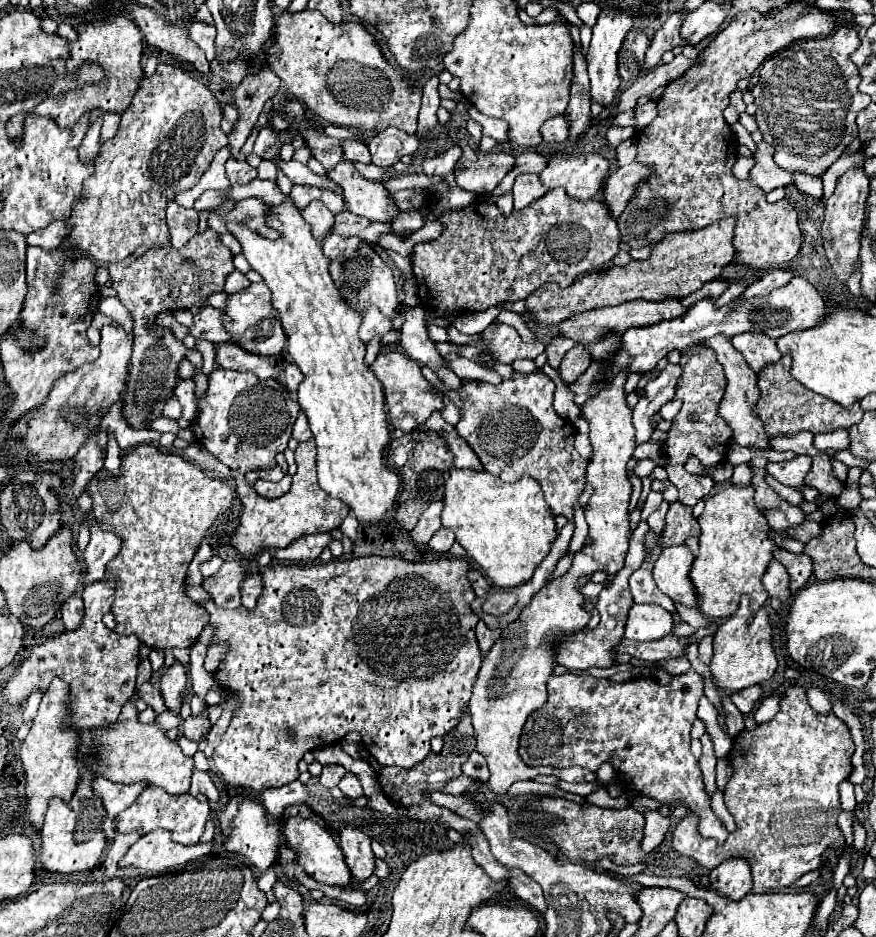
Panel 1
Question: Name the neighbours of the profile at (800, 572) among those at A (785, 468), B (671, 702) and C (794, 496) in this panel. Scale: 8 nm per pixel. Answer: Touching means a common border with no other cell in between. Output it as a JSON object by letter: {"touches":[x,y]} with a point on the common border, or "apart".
{"A":"apart","B":"apart","C":"apart"}

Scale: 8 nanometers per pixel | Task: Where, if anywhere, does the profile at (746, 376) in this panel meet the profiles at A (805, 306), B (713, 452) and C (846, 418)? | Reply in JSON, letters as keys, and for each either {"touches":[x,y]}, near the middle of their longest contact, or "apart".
{"A":{"touches":[717,335]},"B":{"touches":[725,389]},"C":{"touches":[755,411]}}

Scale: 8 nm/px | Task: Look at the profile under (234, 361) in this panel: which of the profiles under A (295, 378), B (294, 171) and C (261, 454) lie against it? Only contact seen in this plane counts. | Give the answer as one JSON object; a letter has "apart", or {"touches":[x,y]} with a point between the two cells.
{"A":{"touches":[282,375]},"B":"apart","C":{"touches":[253,374]}}

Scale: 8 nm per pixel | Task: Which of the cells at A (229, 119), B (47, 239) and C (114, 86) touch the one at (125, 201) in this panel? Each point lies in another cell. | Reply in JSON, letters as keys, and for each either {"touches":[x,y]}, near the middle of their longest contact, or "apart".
{"A":{"touches":[221,121]},"B":{"touches":[71,229]},"C":{"touches":[133,96]}}

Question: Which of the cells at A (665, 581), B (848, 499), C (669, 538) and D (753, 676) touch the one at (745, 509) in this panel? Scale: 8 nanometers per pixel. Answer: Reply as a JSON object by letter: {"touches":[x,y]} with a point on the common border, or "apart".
{"A":{"touches":[692,583]},"B":"apart","C":{"touches":[700,527]},"D":{"touches":[749,605]}}

